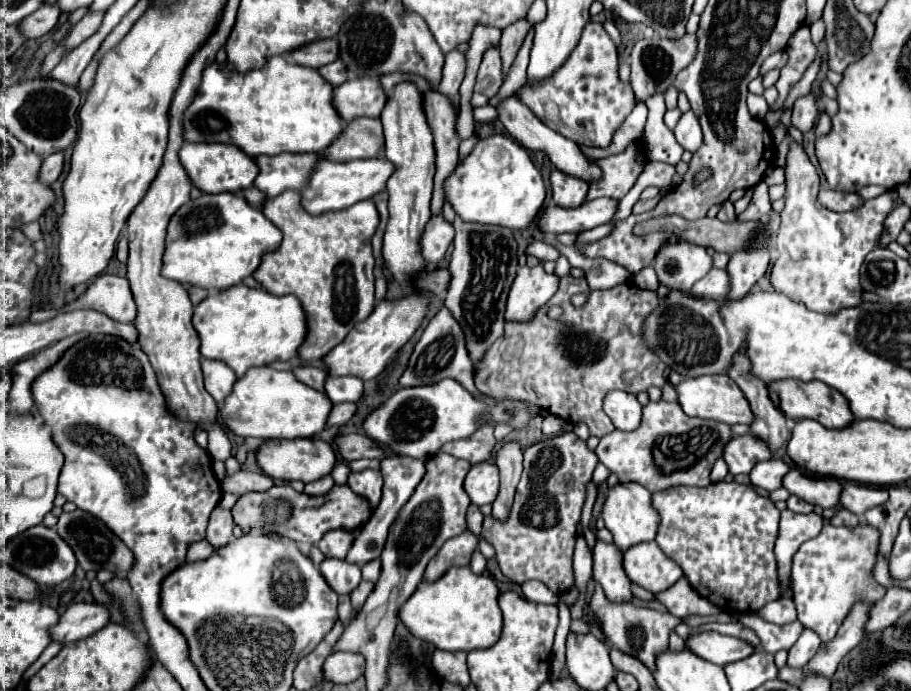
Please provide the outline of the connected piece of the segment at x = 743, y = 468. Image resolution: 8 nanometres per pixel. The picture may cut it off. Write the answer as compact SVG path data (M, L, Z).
M753 433L729 439L723 451L723 459L729 465L731 475L749 473L757 461L771 457L773 453L769 451L769 445L763 439L757 439Z

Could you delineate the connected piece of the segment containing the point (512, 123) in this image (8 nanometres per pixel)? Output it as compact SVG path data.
M517 95L505 97L495 109L497 109L499 121L505 125L507 133L509 133L513 139L517 139L519 143L523 143L523 147L527 147L527 149L545 151L545 153L549 155L553 167L557 167L559 171L569 173L569 175L575 175L575 177L581 177L581 179L585 179L585 181L597 179L597 177L601 175L601 169L599 169L591 159L587 159L587 157L579 151L577 143L573 143L571 139L565 139L563 135L559 135L559 133L551 131L549 127L545 127L545 125L529 111L529 107L525 107L525 103L521 103L521 99L519 99Z

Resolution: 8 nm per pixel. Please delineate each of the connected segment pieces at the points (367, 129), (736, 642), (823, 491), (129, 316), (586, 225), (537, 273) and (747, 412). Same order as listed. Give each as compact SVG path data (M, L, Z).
M361 117L347 123L345 131L335 139L333 147L321 151L329 161L353 161L377 157L383 151L385 137L381 119Z
M705 631L705 633L693 633L687 639L687 647L695 651L699 657L715 663L715 665L729 665L733 661L747 659L749 655L755 653L755 647L739 637L731 635L721 635L715 631Z
M791 467L789 473L783 479L783 487L791 493L797 495L811 505L821 505L823 509L835 507L839 503L839 493L841 493L841 481L839 479L829 479L829 477L813 477L803 473L799 467Z
M103 273L94 279L89 289L77 301L59 310L48 308L33 310L29 315L29 321L47 321L59 313L76 309L99 311L115 321L125 321L125 323L133 323L133 319L137 317L137 305L133 303L129 281L119 275Z
M593 199L585 201L581 207L575 209L561 209L557 205L545 207L537 219L537 227L541 233L581 233L593 229L597 225L607 223L615 213L617 201L613 199Z
M539 263L537 267L521 267L507 299L507 313L505 319L513 323L529 323L533 315L551 299L557 291L559 279L543 269Z
M725 373L687 379L679 383L675 389L677 389L677 401L687 415L695 415L701 419L713 419L713 421L727 423L727 425L737 425L737 423L751 425L753 423L753 411L749 407L749 401L745 399L737 383L733 383L733 379L729 379Z

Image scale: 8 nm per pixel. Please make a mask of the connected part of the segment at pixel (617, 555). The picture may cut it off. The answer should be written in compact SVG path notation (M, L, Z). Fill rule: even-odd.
M595 539L593 547L593 577L597 583L603 585L605 595L611 601L633 601L637 605L649 605L659 611L665 611L661 603L647 603L635 599L631 593L631 581L623 571L623 555L613 543L605 543Z

